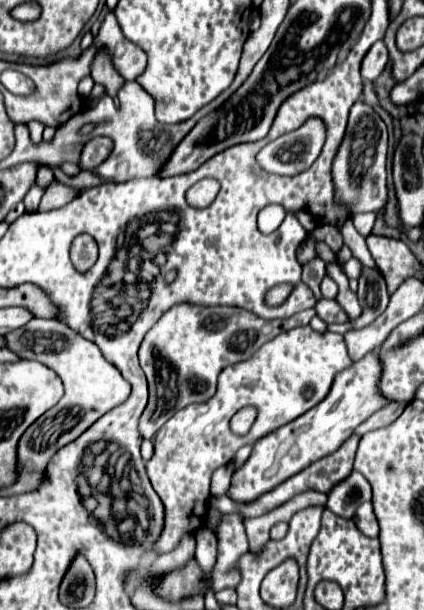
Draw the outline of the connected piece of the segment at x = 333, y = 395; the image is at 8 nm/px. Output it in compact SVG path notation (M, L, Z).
M368 352L362 360L352 364L346 372L338 374L334 378L334 384L328 392L328 396L314 406L310 412L302 414L298 420L292 420L286 424L286 428L278 428L278 432L272 432L264 436L252 450L246 464L234 472L232 486L228 490L230 498L240 502L250 502L258 498L264 492L270 492L290 476L298 474L312 462L332 454L348 436L354 434L354 430L374 412L390 404L378 384L382 378L382 360L378 358L378 352Z

